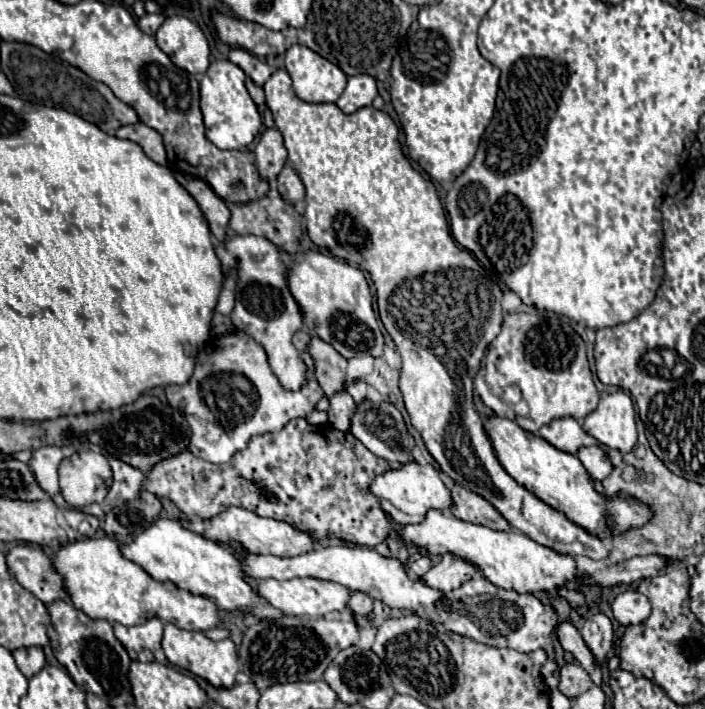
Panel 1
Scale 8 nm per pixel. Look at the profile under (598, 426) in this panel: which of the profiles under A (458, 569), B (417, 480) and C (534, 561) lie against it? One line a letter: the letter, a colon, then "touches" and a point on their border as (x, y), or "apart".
A: apart
B: apart
C: apart

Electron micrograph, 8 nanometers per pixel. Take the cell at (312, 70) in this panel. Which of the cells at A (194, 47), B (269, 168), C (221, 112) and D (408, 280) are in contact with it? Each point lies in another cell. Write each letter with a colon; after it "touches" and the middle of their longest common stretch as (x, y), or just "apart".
A: apart
B: apart
C: apart
D: touches (298, 96)

